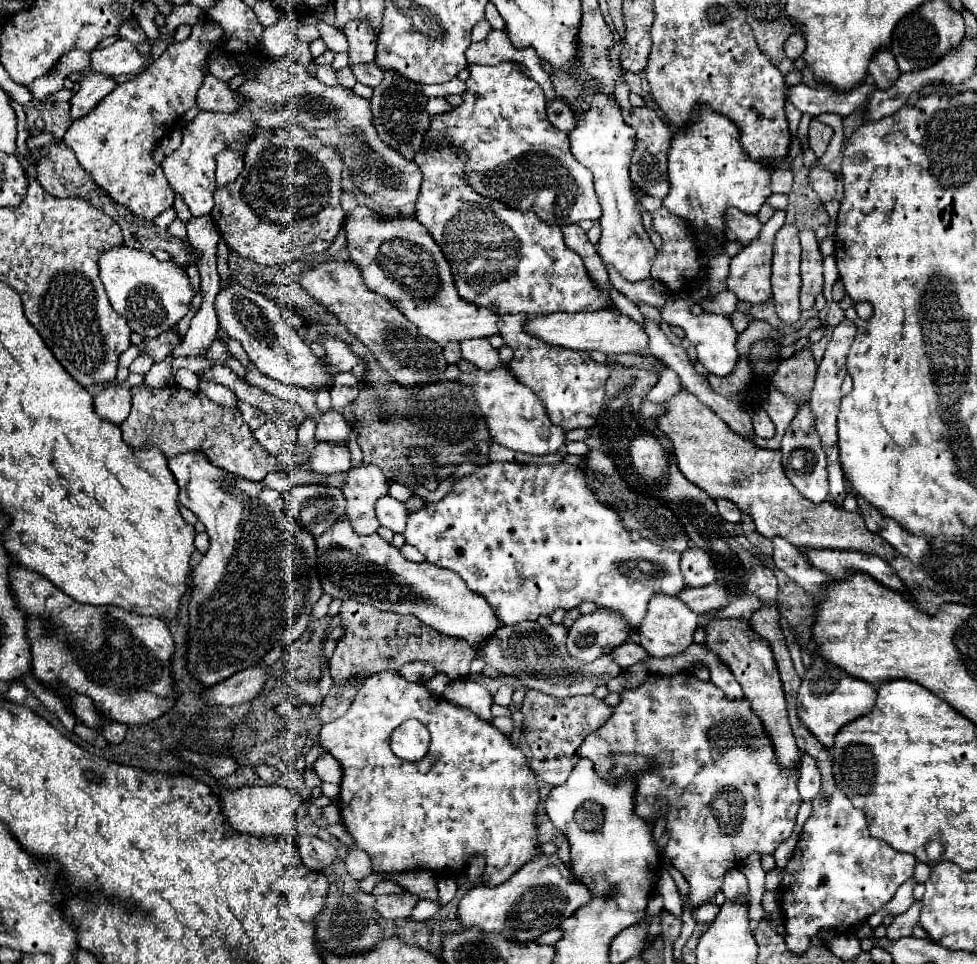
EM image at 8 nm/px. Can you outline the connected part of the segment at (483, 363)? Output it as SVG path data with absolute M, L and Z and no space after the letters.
M466 340L460 346L462 346L462 356L482 370L494 370L502 366L498 350L494 350L488 340Z

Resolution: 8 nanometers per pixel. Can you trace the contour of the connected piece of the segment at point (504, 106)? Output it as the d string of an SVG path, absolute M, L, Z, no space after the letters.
M502 62L498 66L470 66L470 78L466 80L466 92L462 94L464 102L450 112L434 114L430 118L430 126L426 130L424 146L430 146L434 138L446 138L454 150L466 152L466 182L472 190L486 198L494 198L504 206L514 210L526 210L528 200L532 200L530 210L542 218L548 226L570 226L580 220L598 220L602 208L598 204L592 174L582 166L572 154L568 146L566 132L558 130L546 118L544 108L544 92L538 82L526 76L520 64Z

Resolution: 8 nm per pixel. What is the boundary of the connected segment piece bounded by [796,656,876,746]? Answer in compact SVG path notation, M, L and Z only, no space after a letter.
M820 656L814 658L814 664L816 664L816 668L812 668L800 684L798 708L796 710L798 710L800 722L814 734L814 738L818 738L818 742L822 742L824 746L832 746L834 734L846 722L856 720L862 714L868 714L872 710L874 698L876 698L876 688L862 682L862 680L848 676L846 672L828 664Z

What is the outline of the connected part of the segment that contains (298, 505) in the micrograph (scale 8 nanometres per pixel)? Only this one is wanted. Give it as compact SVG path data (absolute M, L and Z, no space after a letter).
M294 486L282 494L284 512L314 538L330 530L346 514L346 498L338 488Z

